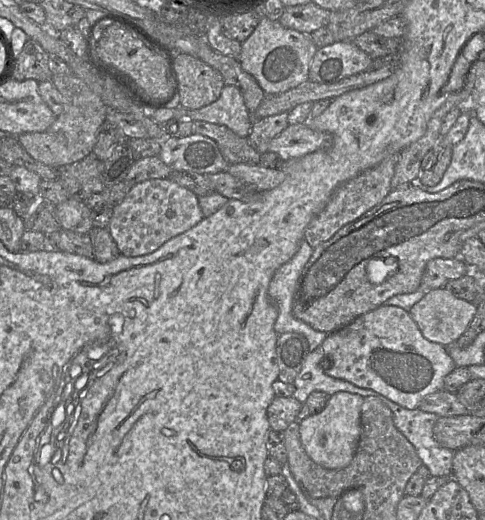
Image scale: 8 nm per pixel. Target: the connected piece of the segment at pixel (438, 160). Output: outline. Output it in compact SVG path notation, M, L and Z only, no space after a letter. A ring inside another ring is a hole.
M439 136L435 145L424 156L419 174L424 186L435 186L442 179L451 161L453 146L445 136Z

